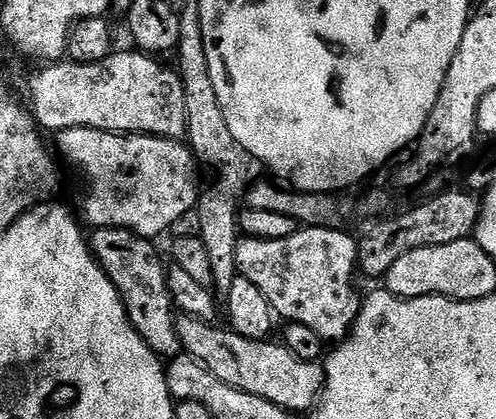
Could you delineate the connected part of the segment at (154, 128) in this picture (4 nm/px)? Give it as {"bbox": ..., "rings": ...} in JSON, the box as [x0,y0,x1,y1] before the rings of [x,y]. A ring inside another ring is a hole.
{"bbox":[29,48,185,138],"rings":[[[128,48],[120,54],[114,52],[102,62],[79,64],[62,60],[46,65],[42,74],[37,74],[29,82],[29,102],[31,113],[40,129],[60,132],[76,126],[86,126],[96,130],[110,130],[113,134],[153,134],[157,138],[185,138],[185,97],[181,75],[172,65],[164,66],[164,61],[145,52]]]}

